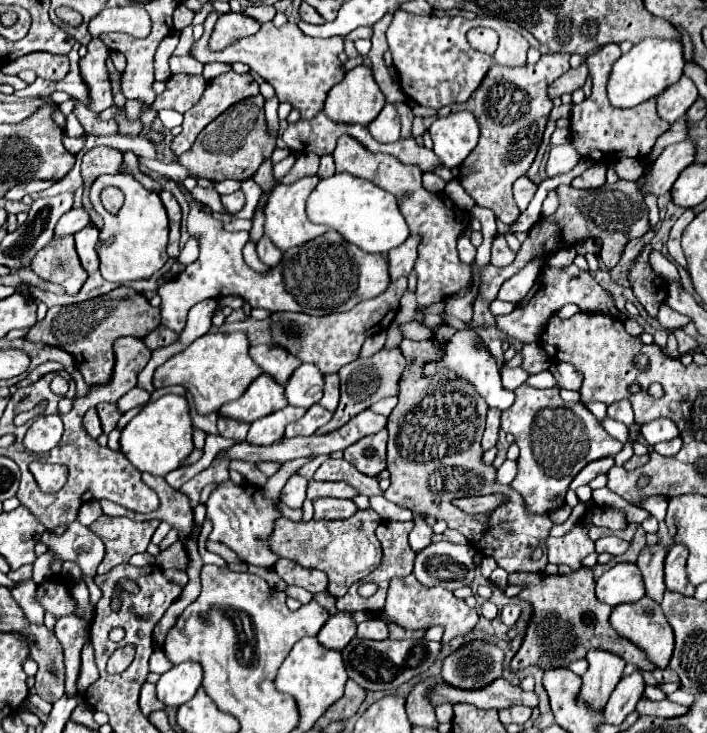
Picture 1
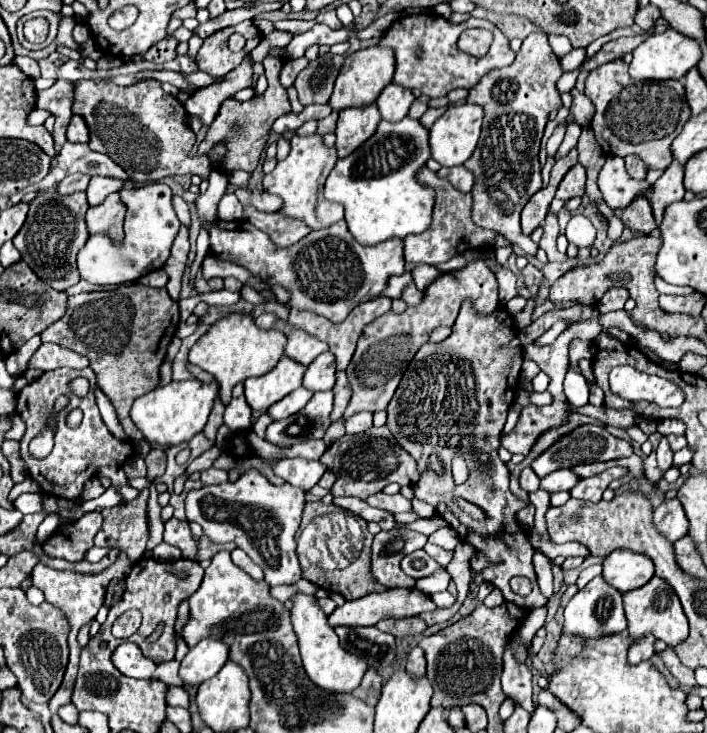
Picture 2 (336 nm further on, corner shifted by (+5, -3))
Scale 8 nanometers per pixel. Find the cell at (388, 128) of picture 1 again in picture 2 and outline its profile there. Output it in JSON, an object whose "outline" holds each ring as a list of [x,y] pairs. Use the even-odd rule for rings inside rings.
{"outline":[[[389,84],[389,86],[383,88],[383,92],[377,98],[379,114],[381,114],[383,120],[399,122],[407,116],[413,100],[415,100],[415,96],[409,88],[403,88],[399,84]]]}

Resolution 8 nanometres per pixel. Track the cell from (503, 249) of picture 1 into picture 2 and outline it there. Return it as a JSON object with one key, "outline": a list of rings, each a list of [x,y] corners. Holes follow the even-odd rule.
{"outline":[[[471,262],[461,270],[441,274],[423,294],[421,304],[409,306],[403,314],[387,312],[379,318],[375,318],[367,328],[363,330],[357,350],[353,354],[353,360],[347,368],[347,376],[353,388],[353,398],[345,410],[345,418],[369,410],[379,412],[385,410],[389,400],[393,398],[393,392],[399,386],[399,380],[407,368],[407,364],[413,360],[419,346],[429,342],[429,334],[437,326],[453,326],[459,306],[465,298],[471,298],[475,310],[479,314],[489,314],[495,306],[499,306],[497,298],[497,280],[487,268],[485,262]]]}

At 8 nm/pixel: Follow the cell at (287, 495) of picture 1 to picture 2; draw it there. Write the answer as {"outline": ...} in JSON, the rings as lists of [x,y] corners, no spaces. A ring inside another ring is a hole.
{"outline":[[[285,458],[279,460],[273,468],[275,474],[281,476],[285,482],[303,490],[311,490],[327,470],[319,460],[305,460],[305,458]]]}

